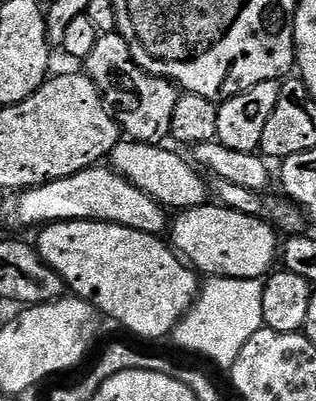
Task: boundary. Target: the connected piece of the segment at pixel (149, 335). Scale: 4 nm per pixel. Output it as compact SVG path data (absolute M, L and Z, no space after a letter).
M53 221L39 230L40 238L34 248L51 269L59 275L75 296L89 301L97 314L113 317L136 337L156 341L173 332L177 321L188 312L198 292L197 270L189 267L184 258L163 236L134 231L114 223L101 221Z

